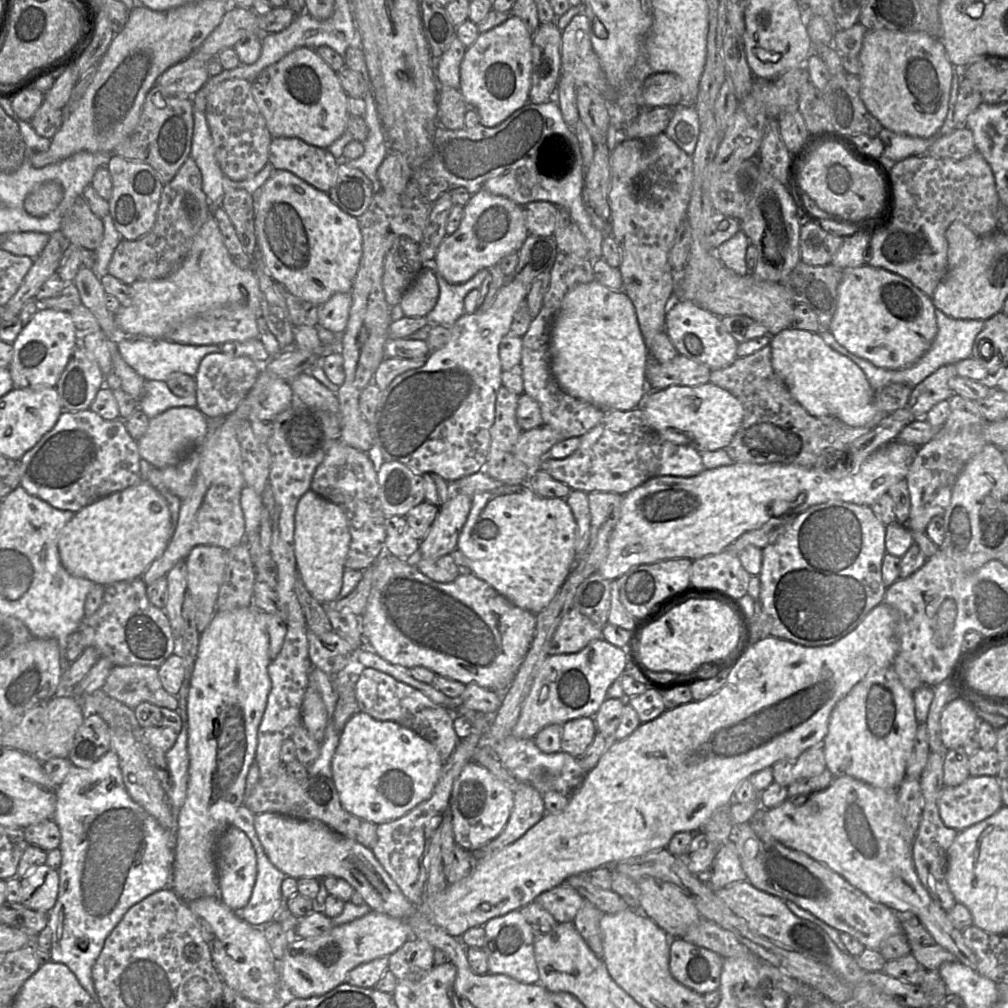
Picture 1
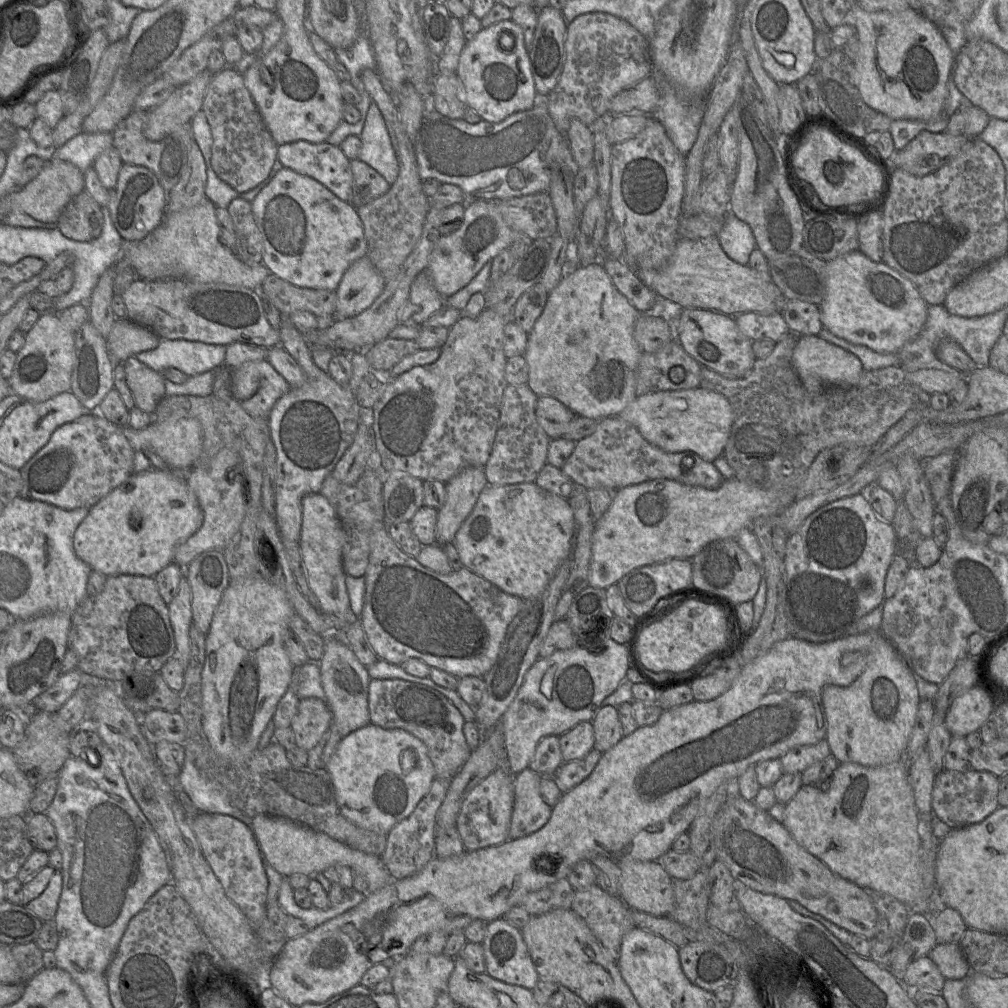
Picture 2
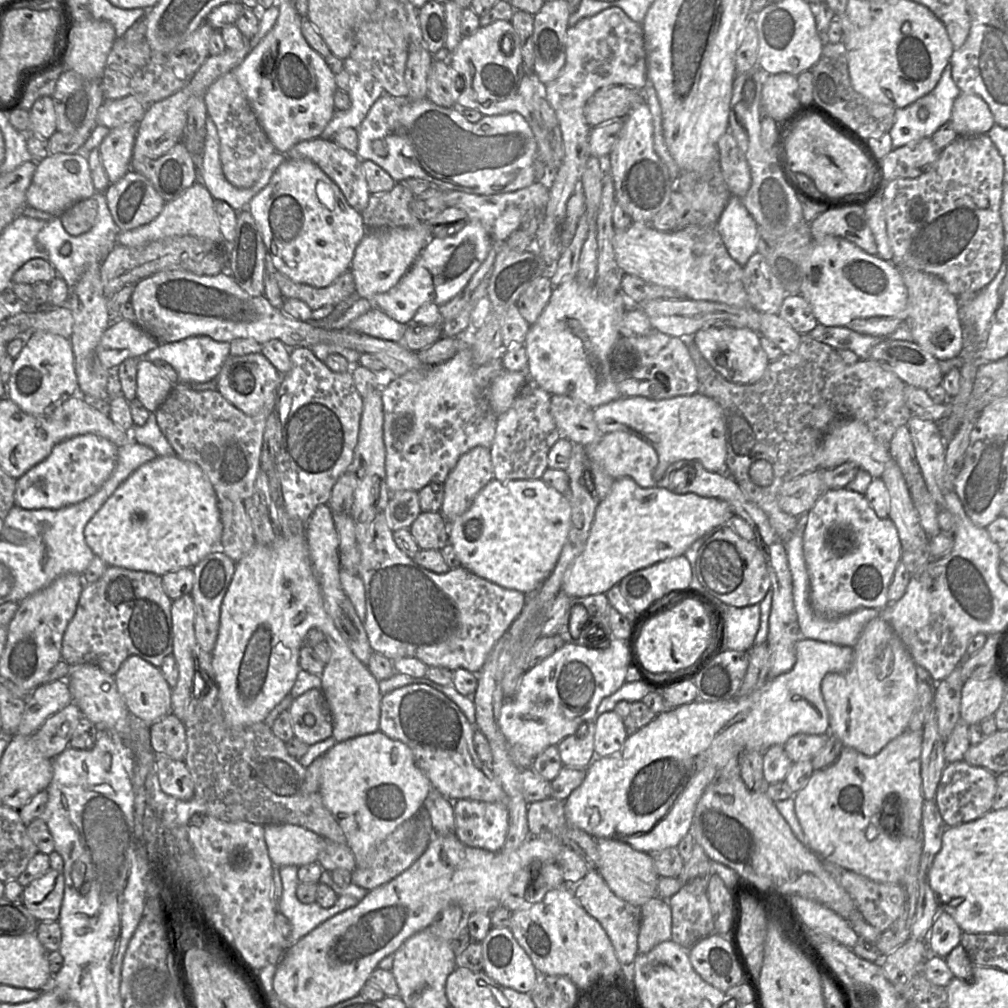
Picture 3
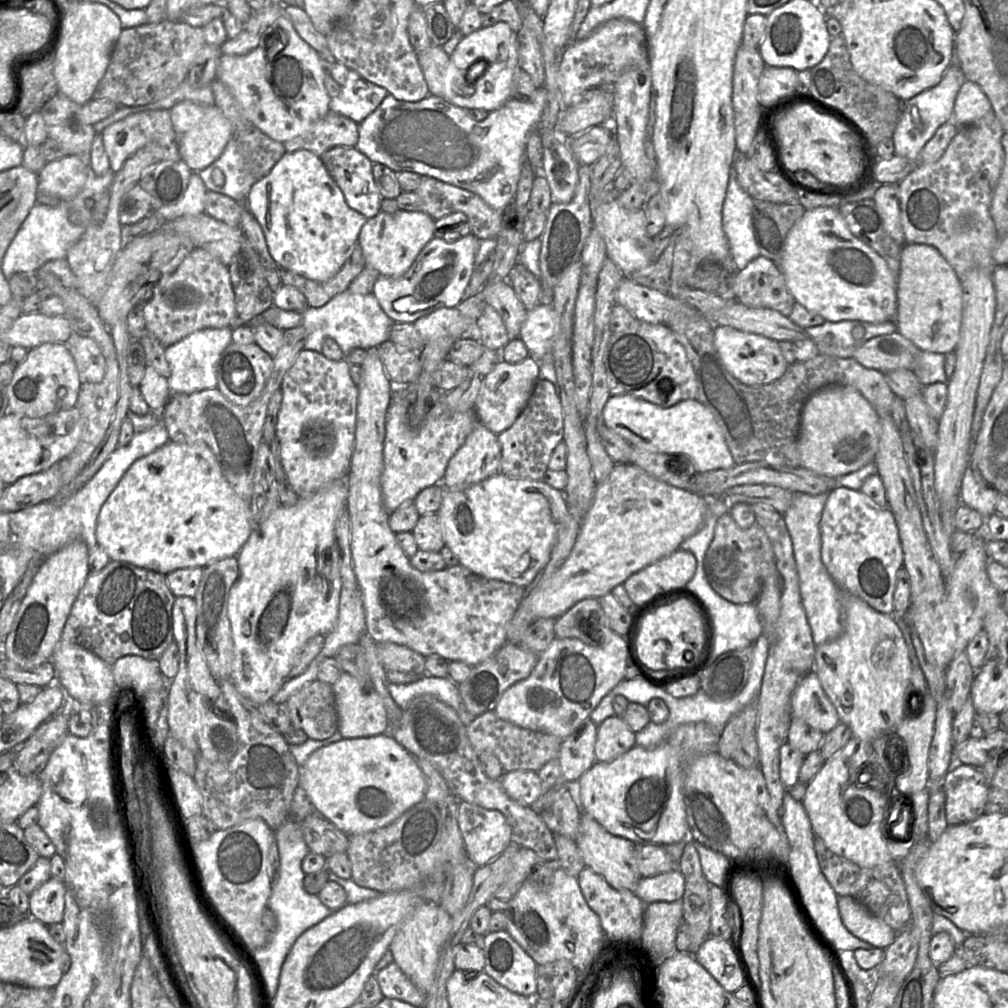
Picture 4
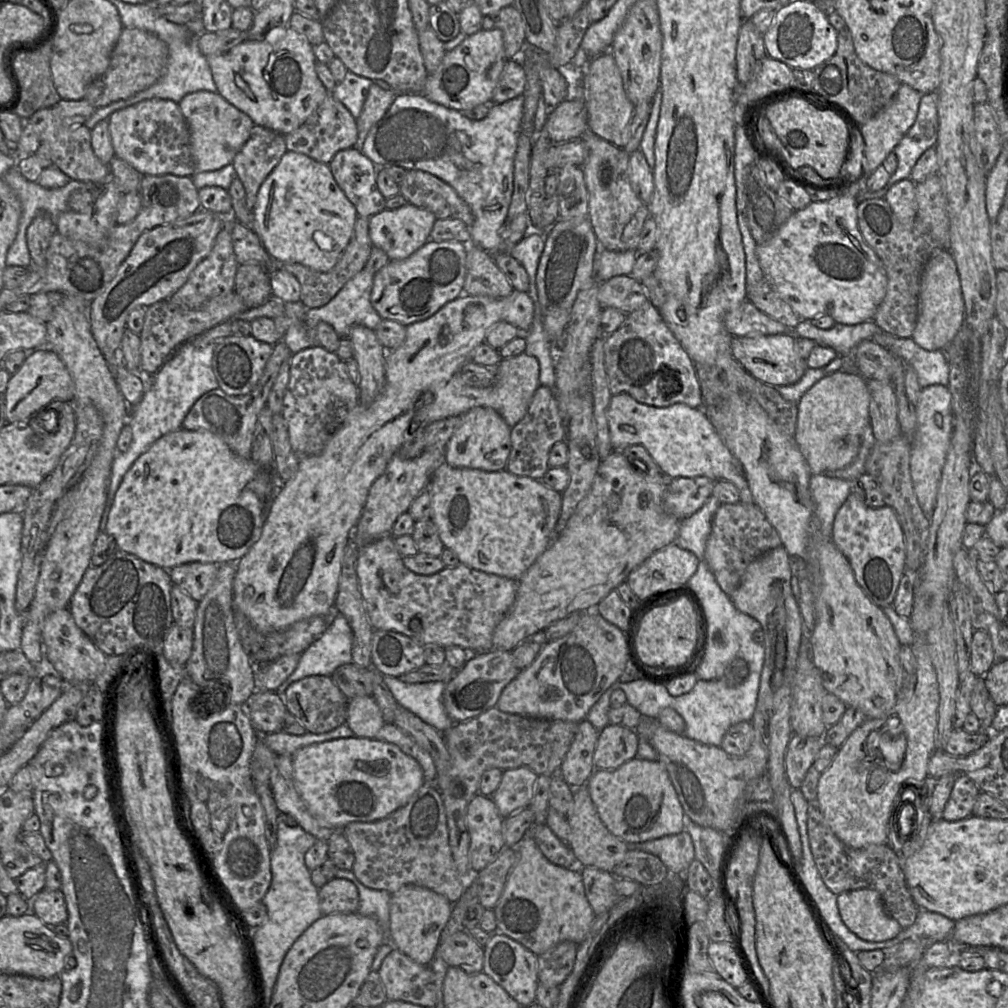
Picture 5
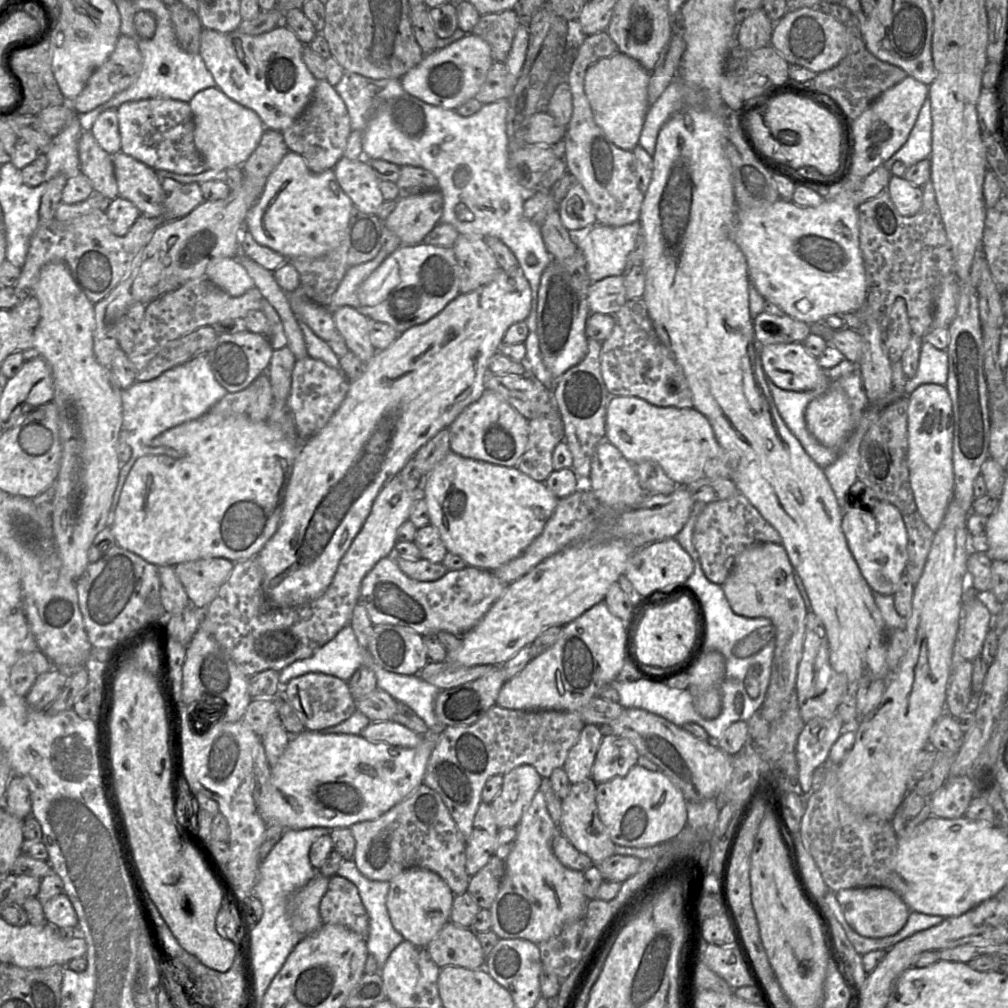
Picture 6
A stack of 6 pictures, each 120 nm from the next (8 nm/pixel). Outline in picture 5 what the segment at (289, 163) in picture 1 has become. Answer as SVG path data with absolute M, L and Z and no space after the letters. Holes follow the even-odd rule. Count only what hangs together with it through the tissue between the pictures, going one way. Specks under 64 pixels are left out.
M359 147L337 152L328 164L338 186L355 206L358 217L370 218L386 209L377 186L377 167Z

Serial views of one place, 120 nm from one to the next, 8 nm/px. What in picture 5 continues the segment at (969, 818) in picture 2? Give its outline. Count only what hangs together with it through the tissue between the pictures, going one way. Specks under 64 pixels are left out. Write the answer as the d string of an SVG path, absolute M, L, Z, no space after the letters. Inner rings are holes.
M966 774L958 775L944 808L943 819L958 821L971 816L979 794L980 789L972 779Z

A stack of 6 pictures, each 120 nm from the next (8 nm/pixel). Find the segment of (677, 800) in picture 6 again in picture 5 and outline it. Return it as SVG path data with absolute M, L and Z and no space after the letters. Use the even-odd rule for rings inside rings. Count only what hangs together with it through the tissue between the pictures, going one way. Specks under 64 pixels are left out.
M635 757L615 770L595 770L587 787L606 828L627 844L643 843L684 831L684 811L668 772L659 760Z

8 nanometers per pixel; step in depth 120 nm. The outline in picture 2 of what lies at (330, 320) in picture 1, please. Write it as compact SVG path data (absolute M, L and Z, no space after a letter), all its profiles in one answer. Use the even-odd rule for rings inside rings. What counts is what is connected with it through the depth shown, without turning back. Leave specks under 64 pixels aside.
M367 256L353 262L344 273L336 289L335 320L359 315L380 296L386 280Z

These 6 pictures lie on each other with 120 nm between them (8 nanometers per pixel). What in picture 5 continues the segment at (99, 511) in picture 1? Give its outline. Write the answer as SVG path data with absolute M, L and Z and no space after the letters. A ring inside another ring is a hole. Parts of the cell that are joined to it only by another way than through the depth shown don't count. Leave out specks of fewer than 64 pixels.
M181 428L156 440L126 472L104 532L114 538L118 550L165 570L190 562L237 563L260 538L273 498L282 484L274 462L271 467L262 467L251 458L233 453L209 431Z

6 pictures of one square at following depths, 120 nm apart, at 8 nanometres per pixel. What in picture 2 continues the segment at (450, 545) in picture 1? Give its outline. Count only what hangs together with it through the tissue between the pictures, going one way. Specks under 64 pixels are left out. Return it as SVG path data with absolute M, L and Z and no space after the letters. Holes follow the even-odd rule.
M476 466L463 469L446 483L446 500L438 510L436 544L444 546L453 542L487 485L484 467Z

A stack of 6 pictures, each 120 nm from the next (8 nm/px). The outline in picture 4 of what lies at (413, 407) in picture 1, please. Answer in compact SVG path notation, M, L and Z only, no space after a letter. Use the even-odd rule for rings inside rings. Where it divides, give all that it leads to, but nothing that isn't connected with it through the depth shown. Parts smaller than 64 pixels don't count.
M394 387L386 413L384 468L381 476L383 504L389 513L405 501L415 499L426 487L441 483L450 459L480 423L474 409L465 412L449 411L443 395L428 412L422 425L413 428L408 419L409 405L409 387Z

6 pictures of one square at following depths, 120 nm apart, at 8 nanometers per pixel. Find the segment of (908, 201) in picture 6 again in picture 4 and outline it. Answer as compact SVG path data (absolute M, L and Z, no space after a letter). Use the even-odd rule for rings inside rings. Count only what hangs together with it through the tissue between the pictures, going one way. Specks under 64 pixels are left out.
M884 184L878 188L873 201L881 213L885 231L898 245L904 246L898 184Z

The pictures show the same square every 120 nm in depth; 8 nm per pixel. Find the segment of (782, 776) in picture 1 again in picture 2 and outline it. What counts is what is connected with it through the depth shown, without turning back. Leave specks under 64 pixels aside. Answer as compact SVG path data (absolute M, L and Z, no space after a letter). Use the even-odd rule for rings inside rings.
M826 739L813 745L794 748L780 758L783 774L802 774L807 768L830 754Z

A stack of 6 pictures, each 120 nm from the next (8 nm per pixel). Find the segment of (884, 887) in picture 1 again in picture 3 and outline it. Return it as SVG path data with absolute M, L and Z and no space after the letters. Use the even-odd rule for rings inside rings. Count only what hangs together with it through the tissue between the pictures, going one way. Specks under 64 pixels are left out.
M906 730L873 757L843 747L833 764L814 771L805 787L793 797L795 814L807 847L821 860L828 860L873 881L900 883L914 851L922 849L922 739L923 730Z

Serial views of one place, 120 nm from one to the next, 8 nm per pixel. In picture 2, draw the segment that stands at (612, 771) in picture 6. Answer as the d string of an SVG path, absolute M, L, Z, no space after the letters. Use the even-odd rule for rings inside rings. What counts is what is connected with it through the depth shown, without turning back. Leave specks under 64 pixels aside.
M603 705L591 722L595 737L594 748L601 753L611 749L624 737L618 707Z

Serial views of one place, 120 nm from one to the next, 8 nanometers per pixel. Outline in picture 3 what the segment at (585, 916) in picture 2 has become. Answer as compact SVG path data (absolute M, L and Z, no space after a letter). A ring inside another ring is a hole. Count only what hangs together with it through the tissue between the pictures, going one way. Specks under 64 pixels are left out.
M589 869L588 873L577 885L570 886L581 906L605 930L621 964L623 966L633 965L634 959L638 954L638 934L641 920L640 907L617 897L605 883L597 869Z

